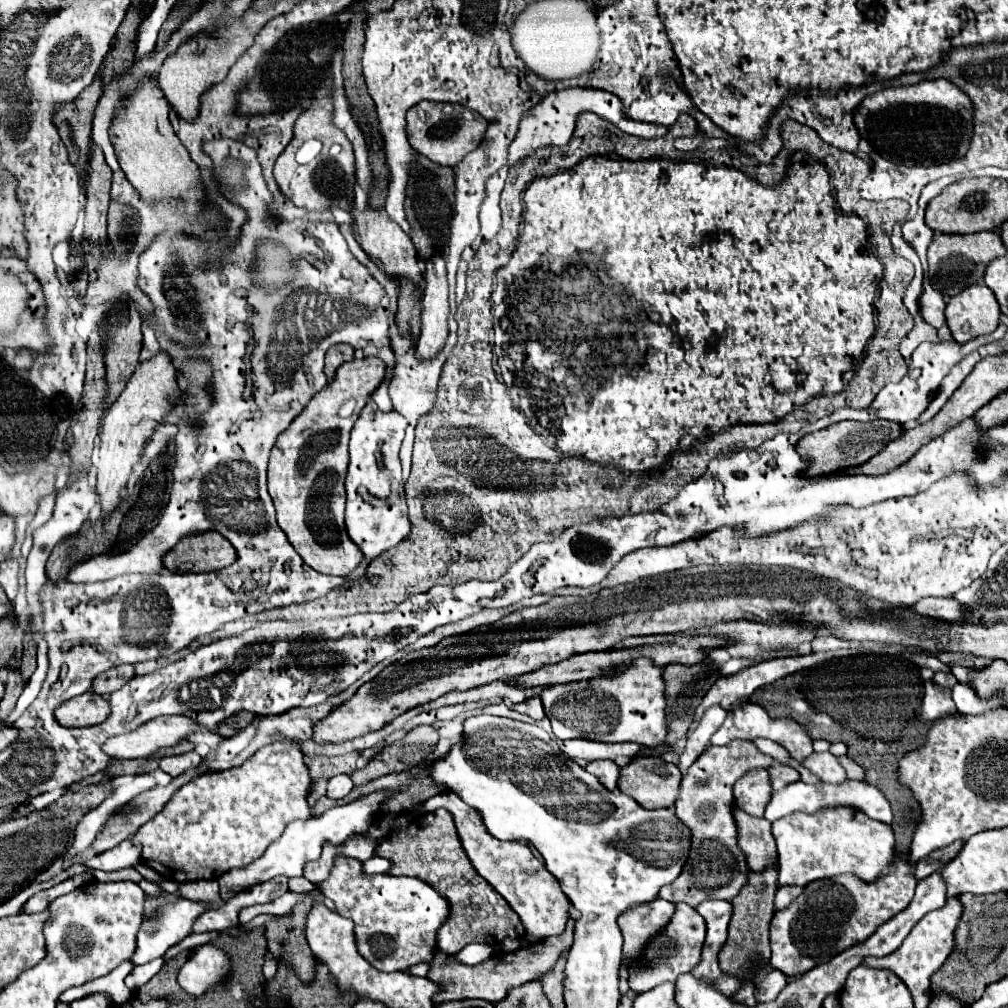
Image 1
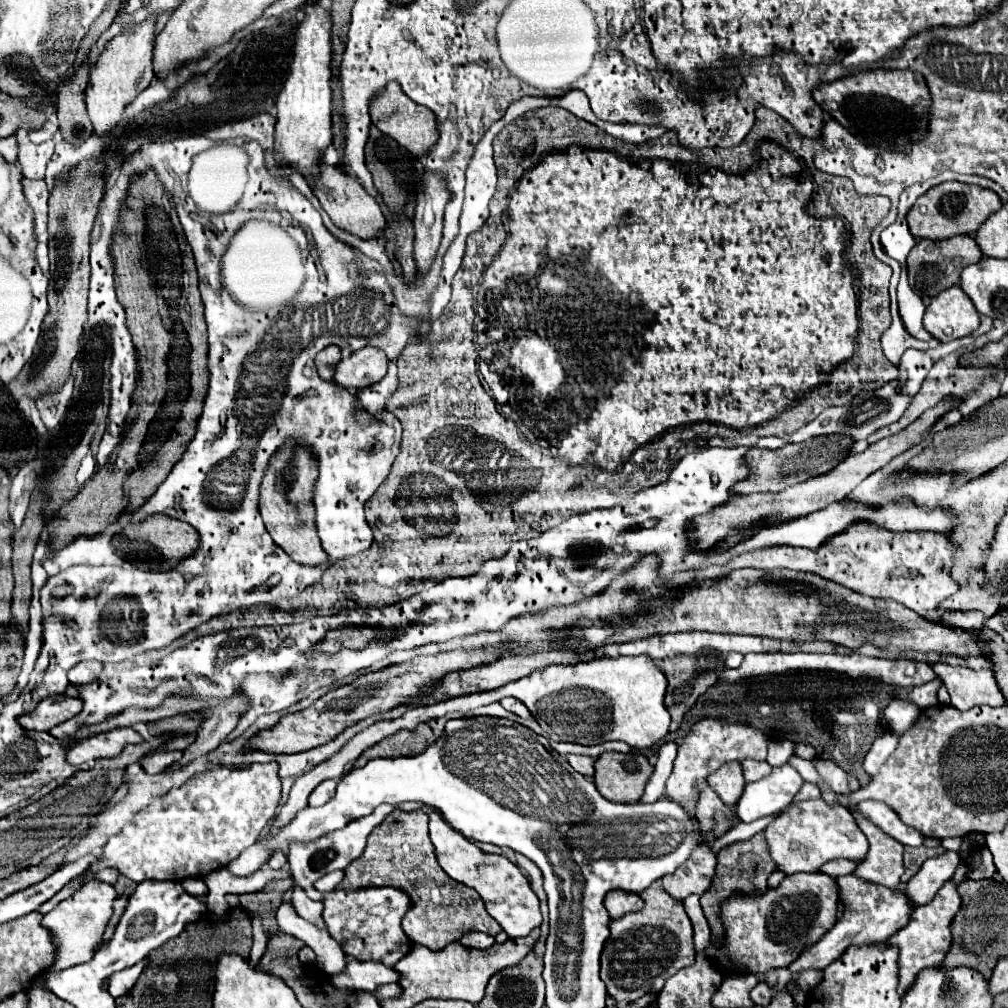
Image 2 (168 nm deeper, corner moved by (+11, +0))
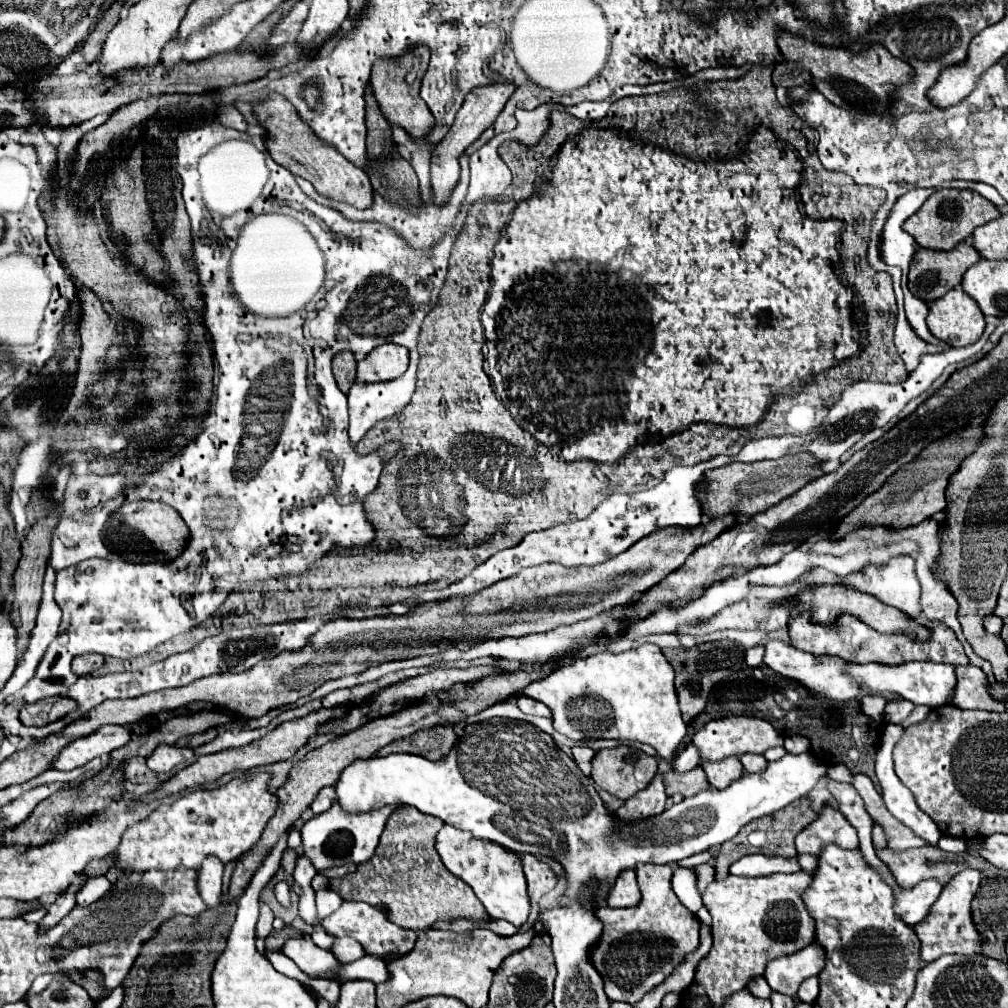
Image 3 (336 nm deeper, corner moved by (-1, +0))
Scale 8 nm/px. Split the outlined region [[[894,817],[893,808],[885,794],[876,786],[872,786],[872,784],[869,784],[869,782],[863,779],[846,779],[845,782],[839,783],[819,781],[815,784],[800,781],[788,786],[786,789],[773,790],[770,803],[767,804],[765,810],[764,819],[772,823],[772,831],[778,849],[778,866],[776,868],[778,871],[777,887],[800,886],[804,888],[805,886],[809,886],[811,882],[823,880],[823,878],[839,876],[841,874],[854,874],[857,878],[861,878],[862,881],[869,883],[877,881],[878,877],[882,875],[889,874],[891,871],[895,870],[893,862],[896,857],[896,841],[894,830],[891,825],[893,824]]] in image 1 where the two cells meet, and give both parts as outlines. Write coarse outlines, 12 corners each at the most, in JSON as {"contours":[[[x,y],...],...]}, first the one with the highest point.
{"contours":[[[863,779],[773,790],[764,819],[855,808],[893,824],[893,808]],[[849,807],[772,823],[777,887],[895,870],[892,825]]]}

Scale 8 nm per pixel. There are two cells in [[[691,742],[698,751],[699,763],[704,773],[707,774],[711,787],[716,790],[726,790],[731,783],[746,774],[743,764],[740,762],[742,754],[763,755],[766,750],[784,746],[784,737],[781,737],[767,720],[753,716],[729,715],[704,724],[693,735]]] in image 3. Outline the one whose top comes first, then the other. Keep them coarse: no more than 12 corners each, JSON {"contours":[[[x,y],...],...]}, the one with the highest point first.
{"contours":[[[729,715],[691,742],[700,765],[784,746],[767,720]],[[740,757],[705,762],[711,787],[726,790],[746,774]]]}

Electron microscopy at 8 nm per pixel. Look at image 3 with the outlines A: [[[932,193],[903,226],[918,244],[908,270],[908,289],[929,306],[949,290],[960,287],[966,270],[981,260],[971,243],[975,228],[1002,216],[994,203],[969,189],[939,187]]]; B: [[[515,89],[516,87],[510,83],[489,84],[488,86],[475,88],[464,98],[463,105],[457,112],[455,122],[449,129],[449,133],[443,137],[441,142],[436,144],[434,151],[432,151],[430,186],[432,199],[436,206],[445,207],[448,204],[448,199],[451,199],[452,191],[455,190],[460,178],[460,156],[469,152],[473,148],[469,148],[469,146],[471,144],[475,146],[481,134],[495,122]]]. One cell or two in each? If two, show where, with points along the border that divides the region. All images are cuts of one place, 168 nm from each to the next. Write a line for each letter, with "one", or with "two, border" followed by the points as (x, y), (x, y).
A: two, border (970, 240), (960, 241), (950, 249), (945, 250), (918, 247)
B: one

